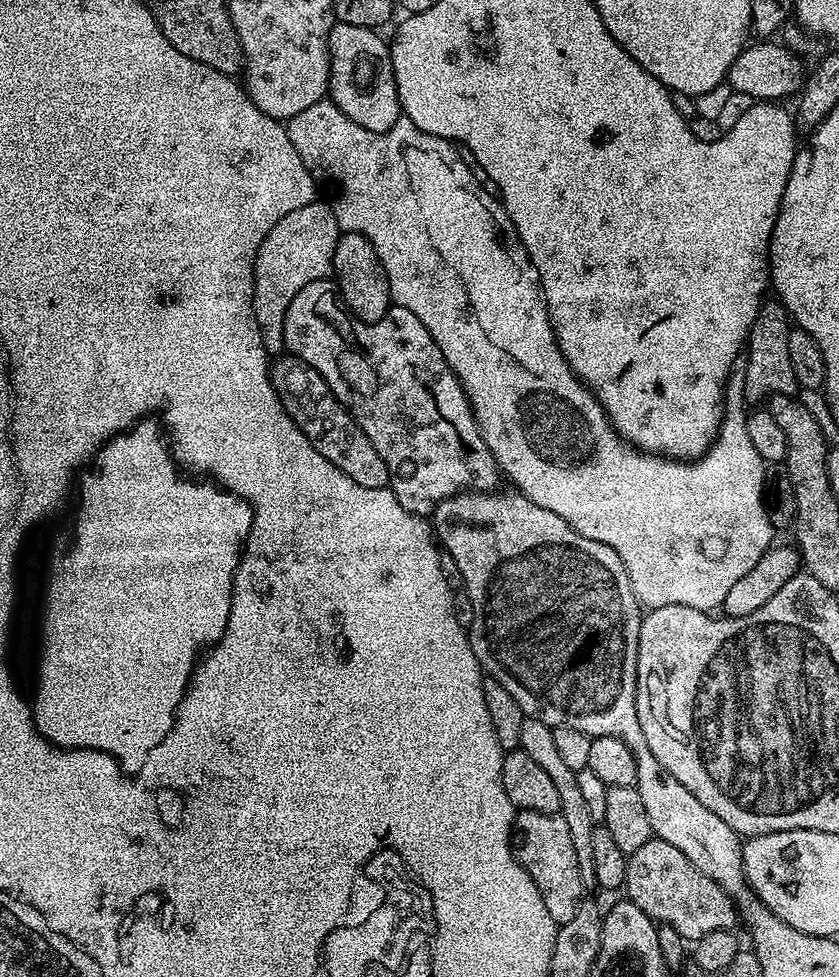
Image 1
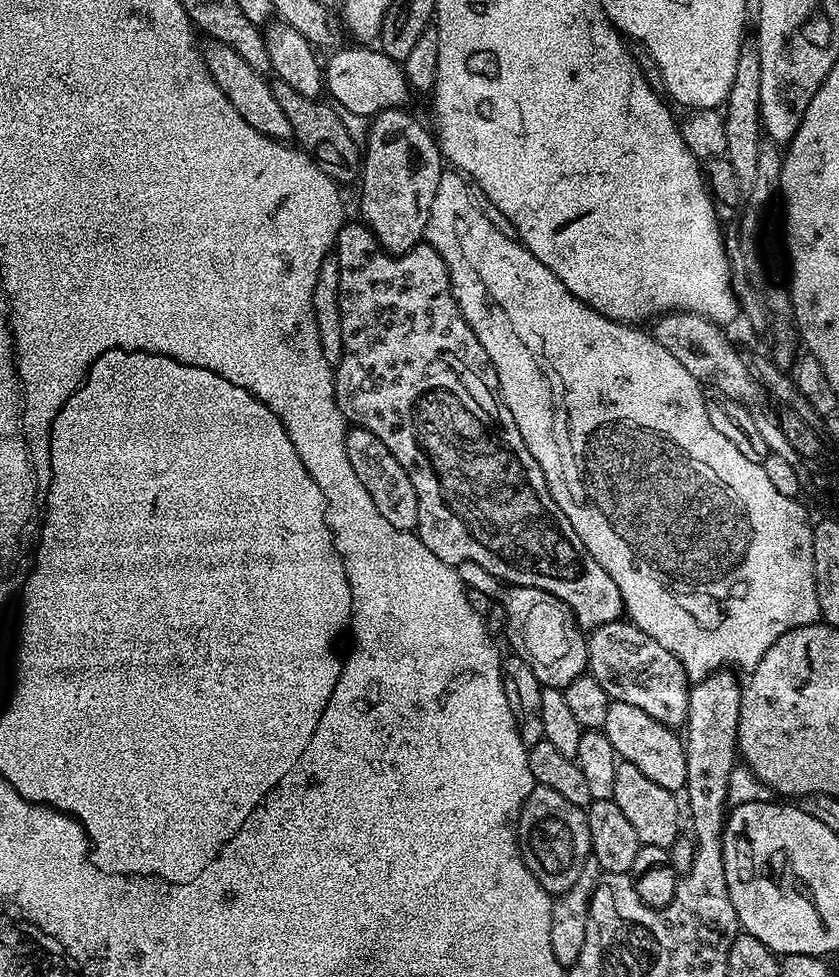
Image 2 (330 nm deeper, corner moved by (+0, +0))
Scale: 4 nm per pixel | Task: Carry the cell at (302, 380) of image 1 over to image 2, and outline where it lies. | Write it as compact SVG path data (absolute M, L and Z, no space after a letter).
M349 427L346 434L346 458L350 458L354 474L358 474L374 506L378 506L378 514L382 514L382 518L386 518L394 530L413 531L418 522L418 494L414 490L414 482L410 482L410 474L406 474L398 458L386 450L382 438L378 438L378 434L370 434L370 430L365 428Z

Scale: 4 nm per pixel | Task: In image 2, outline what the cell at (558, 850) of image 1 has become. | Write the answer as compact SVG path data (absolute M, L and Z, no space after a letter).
M533 787L520 811L516 835L525 866L550 894L570 890L582 866L590 859L592 843L587 811L574 806L574 802L566 802L562 794L549 788Z

